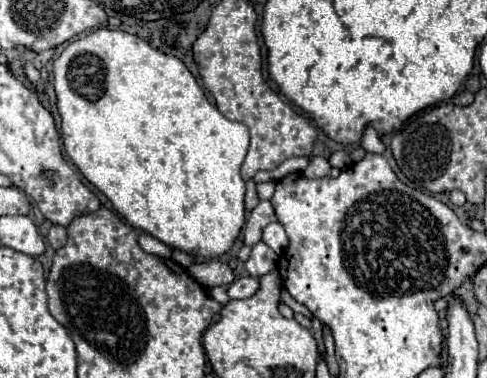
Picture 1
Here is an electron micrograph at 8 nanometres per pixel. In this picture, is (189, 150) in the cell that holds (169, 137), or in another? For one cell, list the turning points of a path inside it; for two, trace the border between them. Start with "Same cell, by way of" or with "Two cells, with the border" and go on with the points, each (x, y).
Same cell, by way of (182, 141)

